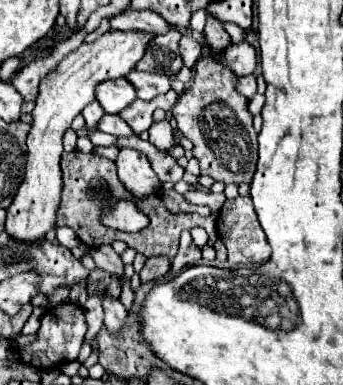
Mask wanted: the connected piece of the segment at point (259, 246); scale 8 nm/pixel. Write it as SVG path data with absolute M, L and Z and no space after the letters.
M236 197L234 201L226 201L218 213L218 221L216 221L216 229L218 235L224 239L224 245L228 249L228 265L236 267L236 265L264 265L270 259L270 245L264 237L264 231L258 223L258 215L254 211L252 199L250 197Z

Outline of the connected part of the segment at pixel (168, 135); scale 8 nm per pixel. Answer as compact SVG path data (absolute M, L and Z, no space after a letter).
M168 119L154 121L148 131L150 131L150 141L152 141L160 151L166 151L168 147L174 145L174 141L172 141L172 127L170 127Z

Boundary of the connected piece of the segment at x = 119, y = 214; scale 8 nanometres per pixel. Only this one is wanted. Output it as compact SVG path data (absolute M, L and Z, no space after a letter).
M124 201L124 203L118 203L110 213L106 213L102 217L102 223L112 229L134 233L148 225L148 217L144 213L140 213L130 201Z

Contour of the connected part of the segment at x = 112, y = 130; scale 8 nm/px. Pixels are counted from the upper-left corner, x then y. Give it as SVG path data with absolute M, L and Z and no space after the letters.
M104 115L98 123L98 129L104 131L104 133L110 133L110 135L116 135L116 137L132 137L136 133L132 133L130 125L120 119L118 115Z

